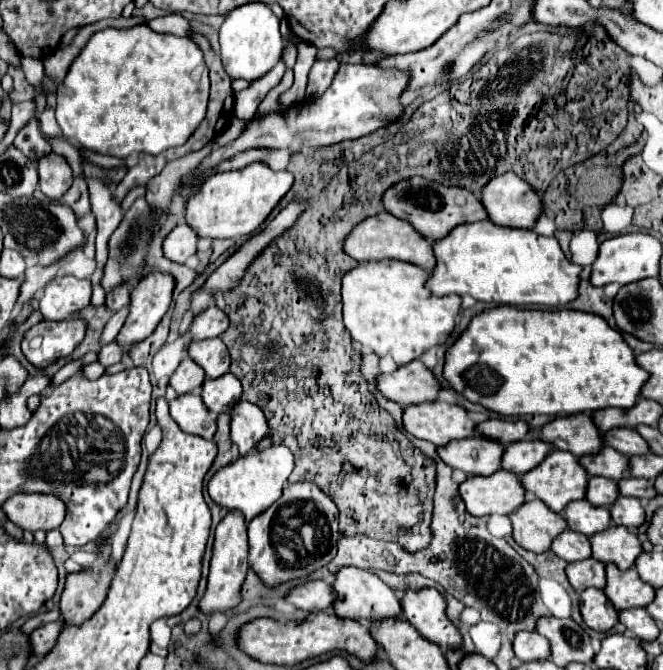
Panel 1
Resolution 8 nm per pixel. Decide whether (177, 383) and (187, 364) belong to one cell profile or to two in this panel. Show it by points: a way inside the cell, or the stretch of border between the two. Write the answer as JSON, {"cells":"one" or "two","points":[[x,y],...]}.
{"cells":"one","points":[[180,374]]}

